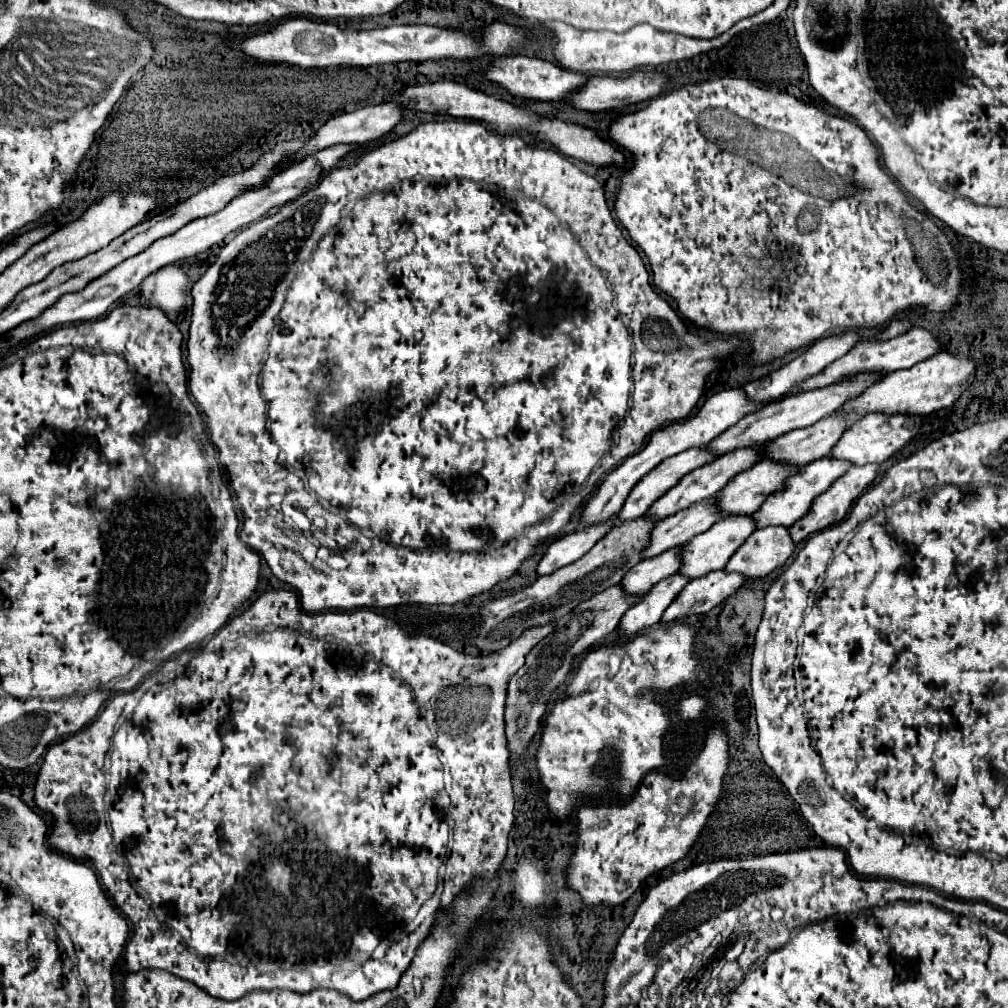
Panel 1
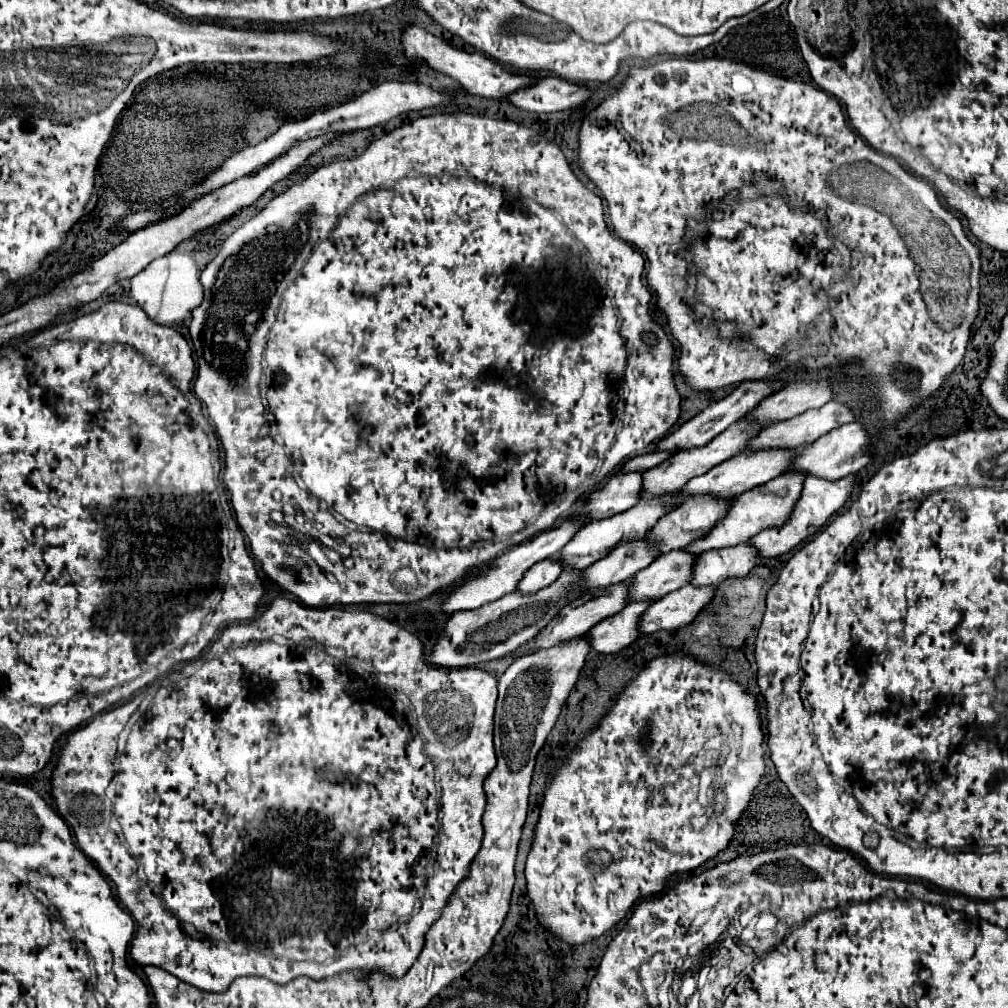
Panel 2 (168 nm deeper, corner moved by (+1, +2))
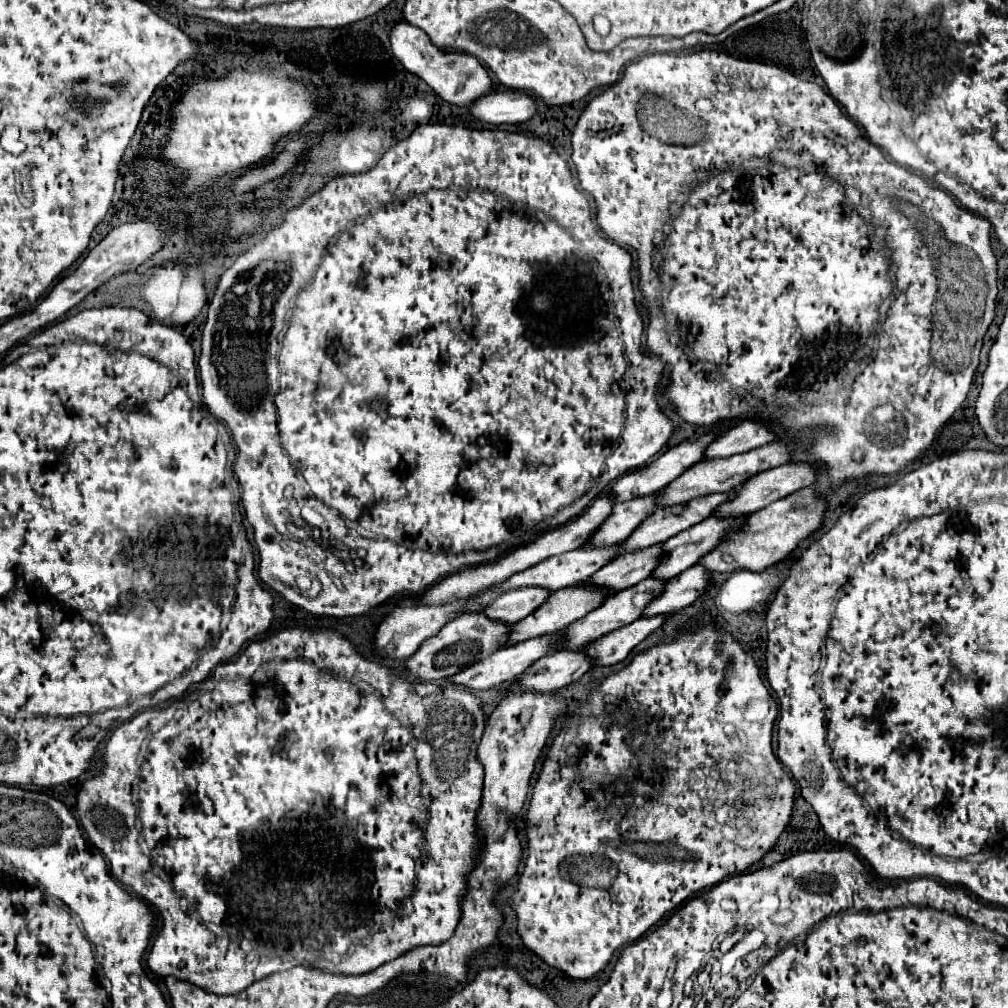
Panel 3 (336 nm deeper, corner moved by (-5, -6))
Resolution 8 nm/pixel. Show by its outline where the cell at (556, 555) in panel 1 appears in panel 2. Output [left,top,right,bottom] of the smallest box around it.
[519,557,561,595]

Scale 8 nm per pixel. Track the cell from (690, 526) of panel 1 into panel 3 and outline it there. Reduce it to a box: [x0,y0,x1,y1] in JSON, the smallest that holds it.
[503,587,607,647]

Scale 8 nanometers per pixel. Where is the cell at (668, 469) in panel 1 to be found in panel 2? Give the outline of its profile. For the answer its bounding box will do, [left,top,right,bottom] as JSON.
[587,473,643,521]

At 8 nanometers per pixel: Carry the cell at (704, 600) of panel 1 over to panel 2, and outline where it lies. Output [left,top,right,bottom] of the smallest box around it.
[641,583,717,633]

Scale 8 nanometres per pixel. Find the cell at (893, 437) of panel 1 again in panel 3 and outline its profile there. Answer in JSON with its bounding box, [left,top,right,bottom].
[713,463,815,519]

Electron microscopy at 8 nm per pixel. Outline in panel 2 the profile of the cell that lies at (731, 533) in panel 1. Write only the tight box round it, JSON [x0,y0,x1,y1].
[631,549,697,601]

